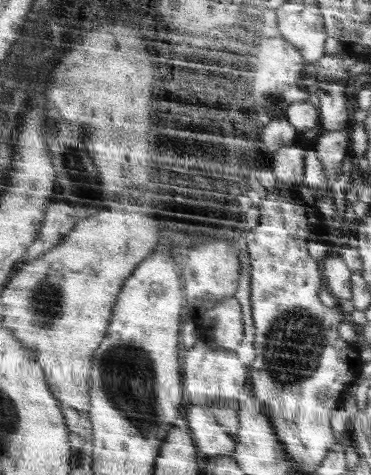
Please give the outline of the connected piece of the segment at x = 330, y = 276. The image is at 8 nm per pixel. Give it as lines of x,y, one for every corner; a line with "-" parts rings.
341,251
338,256
329,256
325,259
323,270
327,278
327,288
337,301
352,300
354,270
341,255

